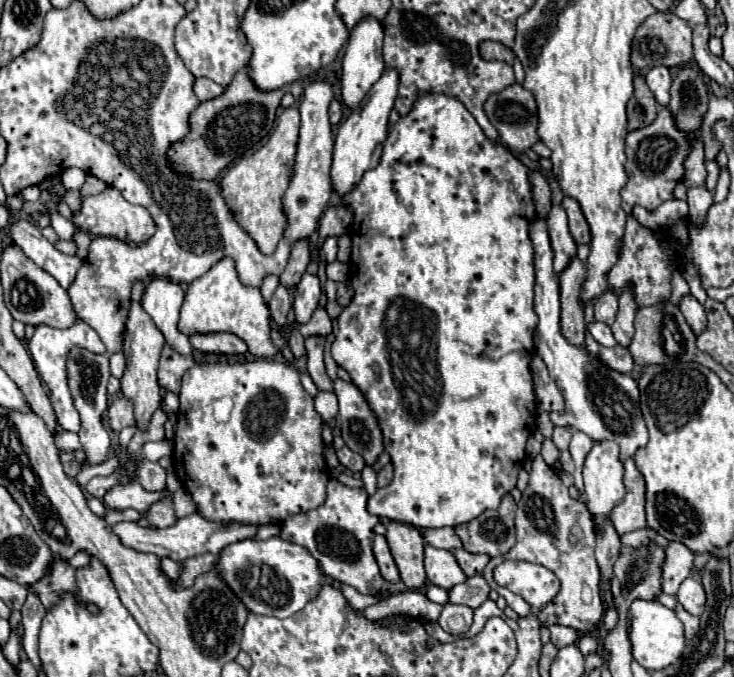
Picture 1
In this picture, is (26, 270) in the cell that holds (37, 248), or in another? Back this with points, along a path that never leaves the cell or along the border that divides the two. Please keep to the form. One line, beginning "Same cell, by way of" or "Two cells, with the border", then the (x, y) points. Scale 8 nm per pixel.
Two cells, with the border (11, 243), (20, 247), (27, 257), (32, 259), (38, 267), (41, 267), (41, 270), (47, 271), (67, 290)

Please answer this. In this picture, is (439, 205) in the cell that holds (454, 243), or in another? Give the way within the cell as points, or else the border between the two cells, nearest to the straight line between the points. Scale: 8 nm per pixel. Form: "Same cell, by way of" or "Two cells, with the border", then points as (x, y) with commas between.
Same cell, by way of (454, 216)

